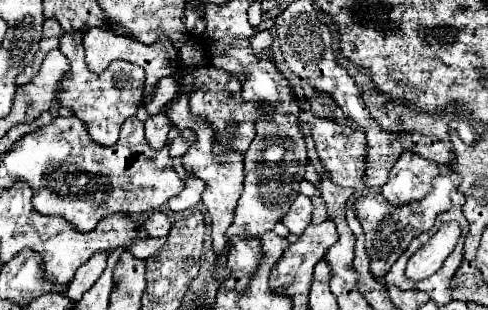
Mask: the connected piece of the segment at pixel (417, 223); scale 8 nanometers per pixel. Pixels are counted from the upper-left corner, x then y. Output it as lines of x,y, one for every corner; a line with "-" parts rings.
441,173
435,177
433,189
423,199
413,201
411,205
403,205
403,209
395,209
395,205
387,205
379,187
375,187
367,195
355,199
353,211
355,211
355,217
359,219
359,223
363,227
363,233
365,233
365,249
367,249
367,255
371,259
369,267
371,267
373,277
377,277
377,279
385,277
389,273
389,269
393,267
393,263
399,259
399,255
409,247
411,239
415,239
419,233
429,231
433,227
435,217
451,207
449,193
453,189
455,187
451,183
451,175

